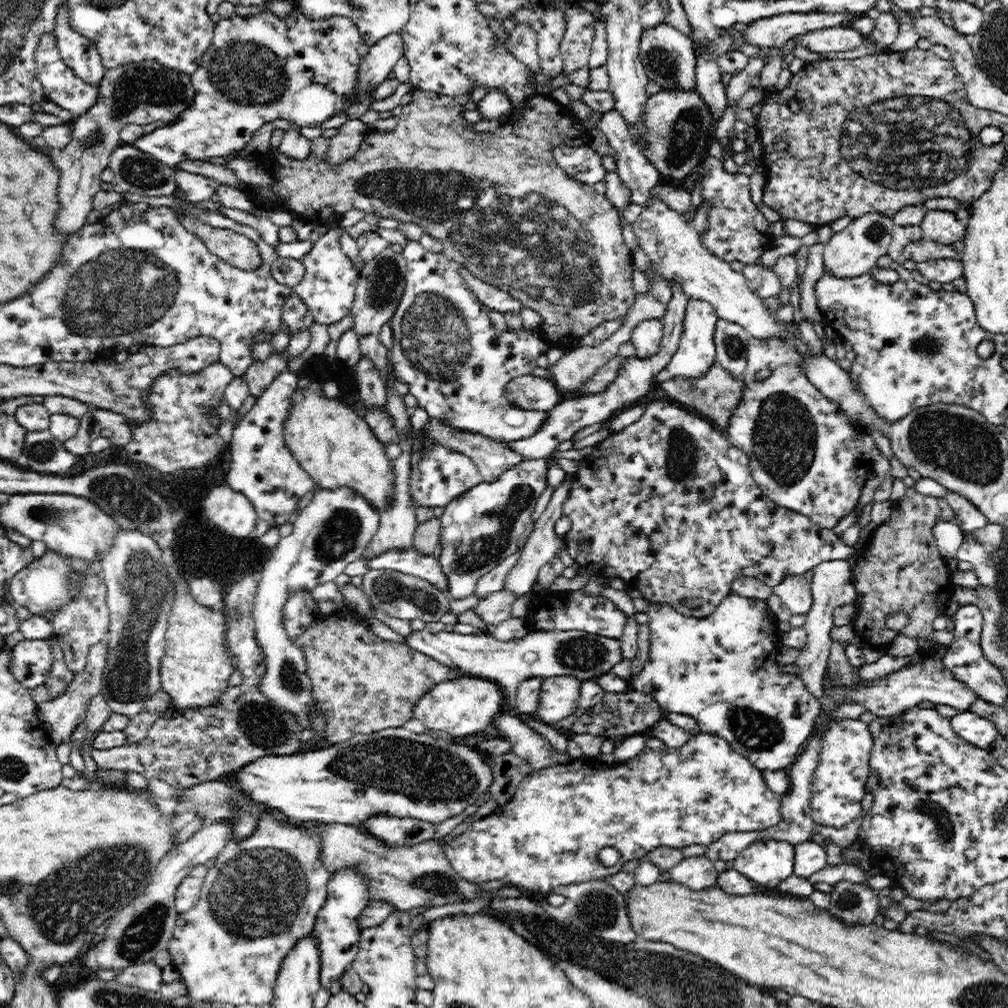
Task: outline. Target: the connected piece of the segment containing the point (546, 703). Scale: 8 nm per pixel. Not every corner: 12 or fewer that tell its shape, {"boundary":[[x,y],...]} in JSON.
{"boundary":[[543,679],[534,717],[556,724],[578,706],[582,682]]}

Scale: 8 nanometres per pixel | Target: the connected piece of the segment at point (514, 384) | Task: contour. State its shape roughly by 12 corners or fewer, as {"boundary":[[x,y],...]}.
{"boundary":[[524,375],[505,388],[510,404],[535,413],[563,398],[550,377]]}

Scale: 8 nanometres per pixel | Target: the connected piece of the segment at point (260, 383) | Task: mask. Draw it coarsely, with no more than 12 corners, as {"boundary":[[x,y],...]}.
{"boundary":[[280,354],[254,361],[243,374],[259,397],[284,368]]}

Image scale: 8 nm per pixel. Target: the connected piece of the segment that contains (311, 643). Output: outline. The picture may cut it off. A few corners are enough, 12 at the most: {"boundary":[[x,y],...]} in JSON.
{"boundary":[[354,618],[302,646],[330,745],[400,728],[463,675]]}

